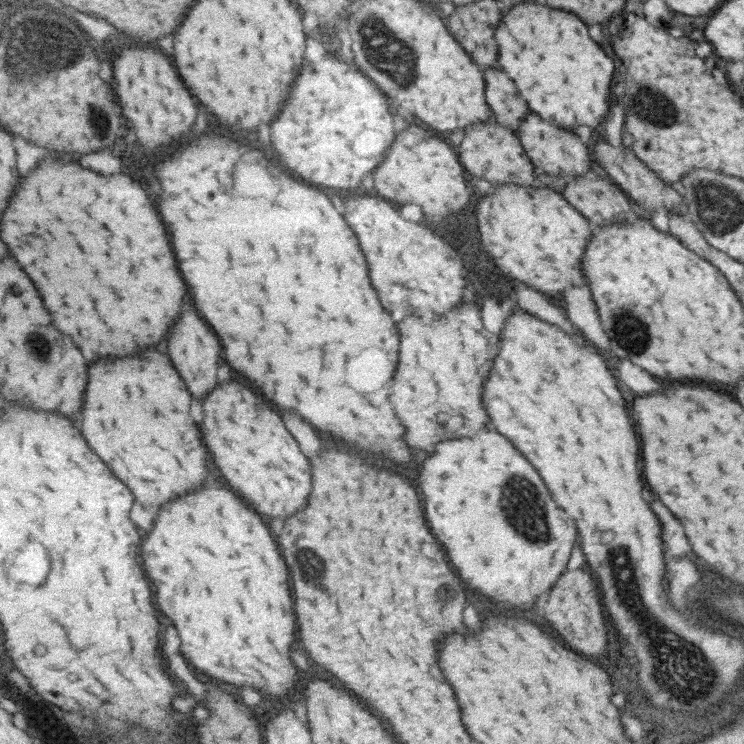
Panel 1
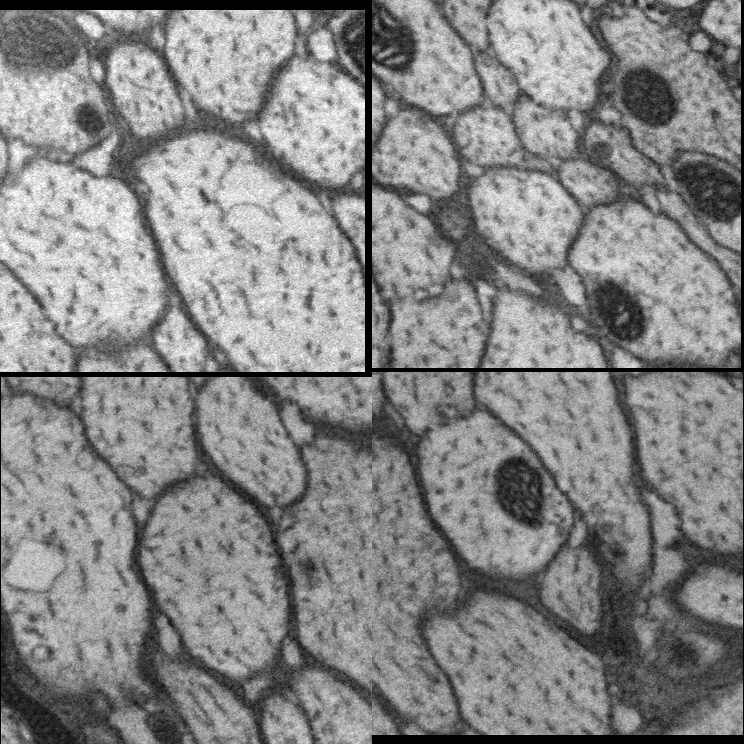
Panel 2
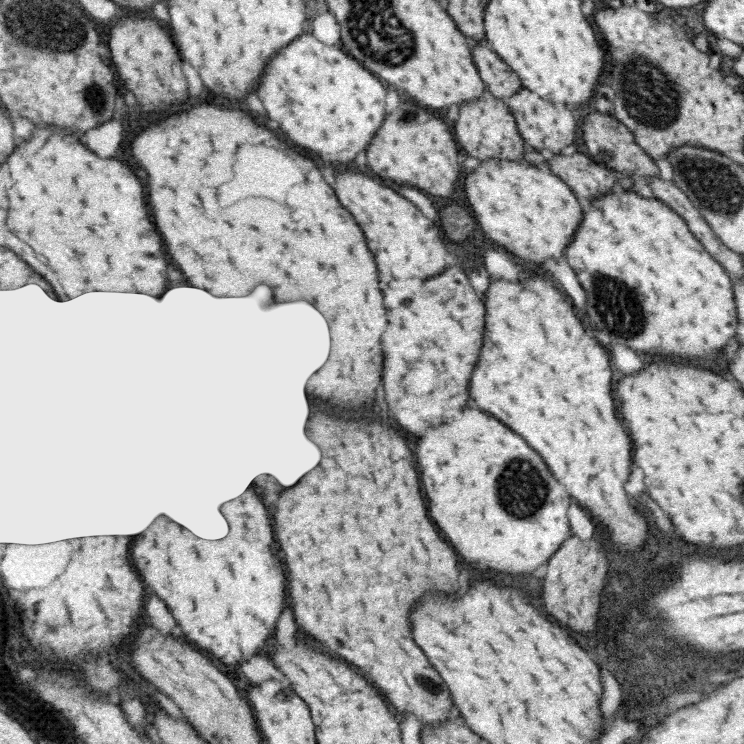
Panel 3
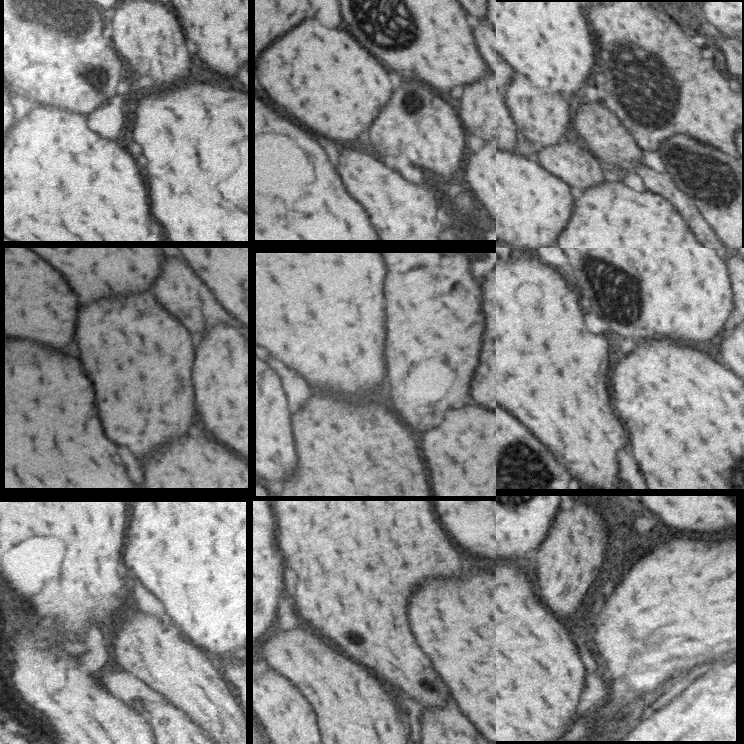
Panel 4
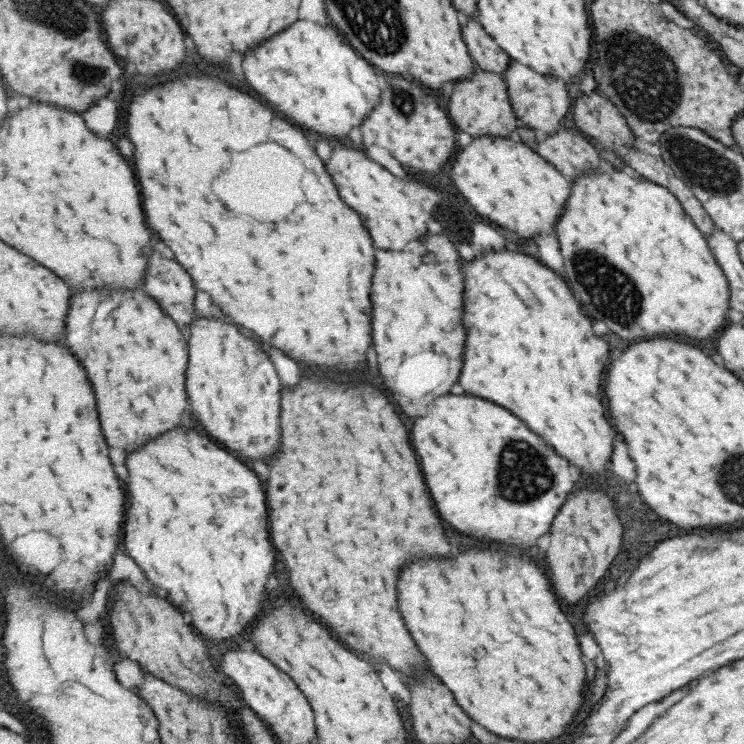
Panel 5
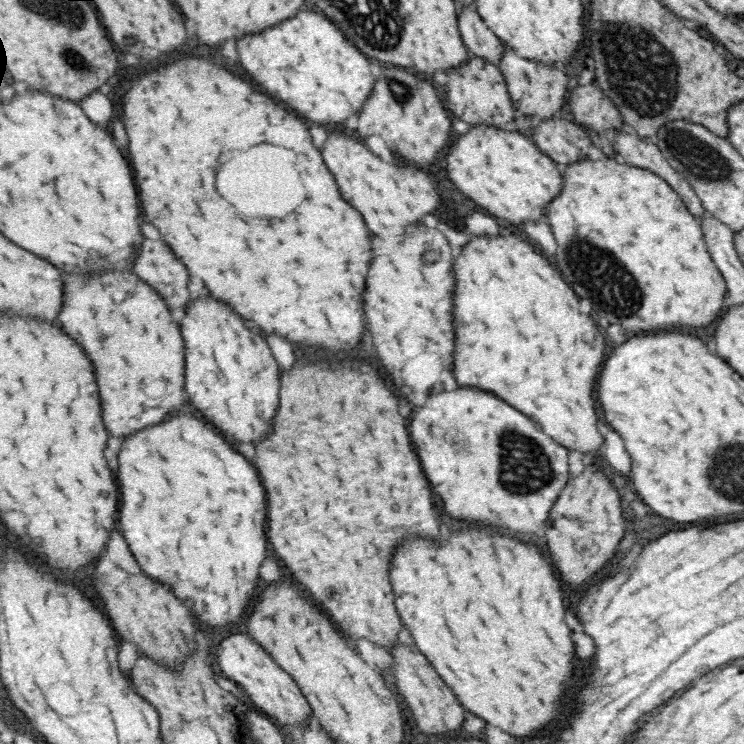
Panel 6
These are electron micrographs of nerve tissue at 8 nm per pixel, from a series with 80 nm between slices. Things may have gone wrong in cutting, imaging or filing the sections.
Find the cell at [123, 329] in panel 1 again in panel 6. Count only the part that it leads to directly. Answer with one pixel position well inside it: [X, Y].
[42, 173]

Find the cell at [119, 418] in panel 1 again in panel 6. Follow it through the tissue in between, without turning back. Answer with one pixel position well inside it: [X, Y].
[138, 349]

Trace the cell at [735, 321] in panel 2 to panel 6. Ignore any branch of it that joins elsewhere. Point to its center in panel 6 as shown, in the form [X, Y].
[627, 243]

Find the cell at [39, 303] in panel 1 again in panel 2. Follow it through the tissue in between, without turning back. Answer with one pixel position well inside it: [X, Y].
[13, 343]

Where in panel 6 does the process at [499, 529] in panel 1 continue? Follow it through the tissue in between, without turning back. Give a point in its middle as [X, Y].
[489, 462]

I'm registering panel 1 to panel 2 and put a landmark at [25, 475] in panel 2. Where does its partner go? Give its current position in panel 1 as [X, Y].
[25, 471]

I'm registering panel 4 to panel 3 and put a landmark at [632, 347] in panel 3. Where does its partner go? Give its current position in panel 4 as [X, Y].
[632, 340]

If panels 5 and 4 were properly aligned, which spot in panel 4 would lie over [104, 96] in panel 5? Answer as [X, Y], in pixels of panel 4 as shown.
[108, 88]

